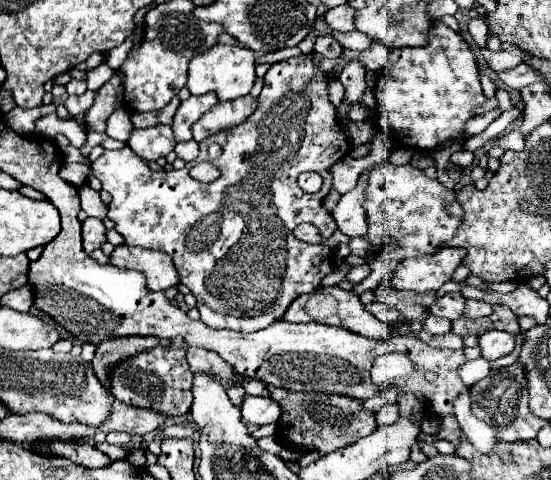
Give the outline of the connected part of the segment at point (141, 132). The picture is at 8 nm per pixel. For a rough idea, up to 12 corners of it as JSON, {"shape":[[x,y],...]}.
{"shape":[[170,125],[134,129],[128,147],[146,163],[176,143]]}

